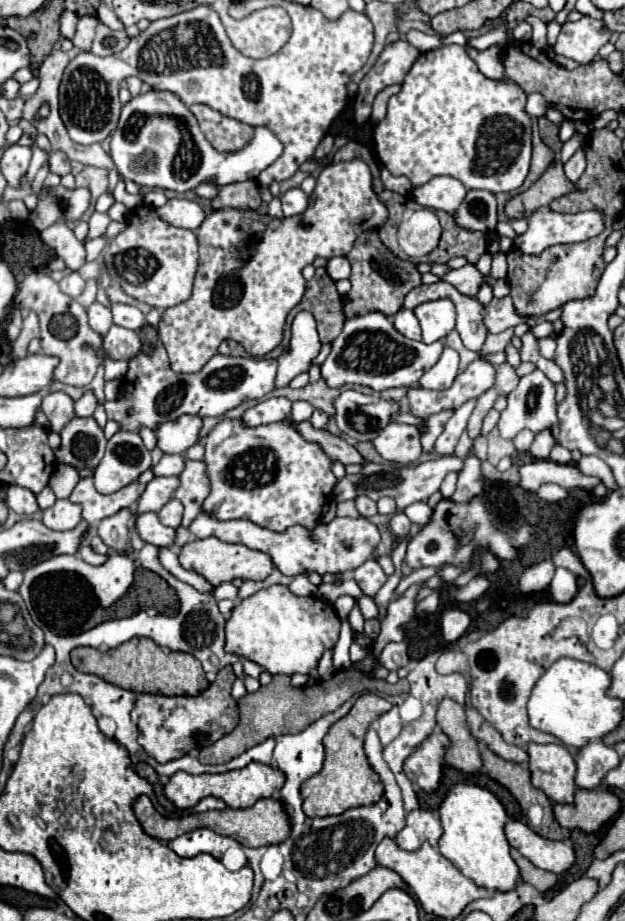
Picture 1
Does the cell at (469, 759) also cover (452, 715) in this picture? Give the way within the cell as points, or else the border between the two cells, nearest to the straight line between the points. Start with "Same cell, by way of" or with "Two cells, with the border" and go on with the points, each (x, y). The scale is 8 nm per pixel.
Same cell, by way of (463, 738)

